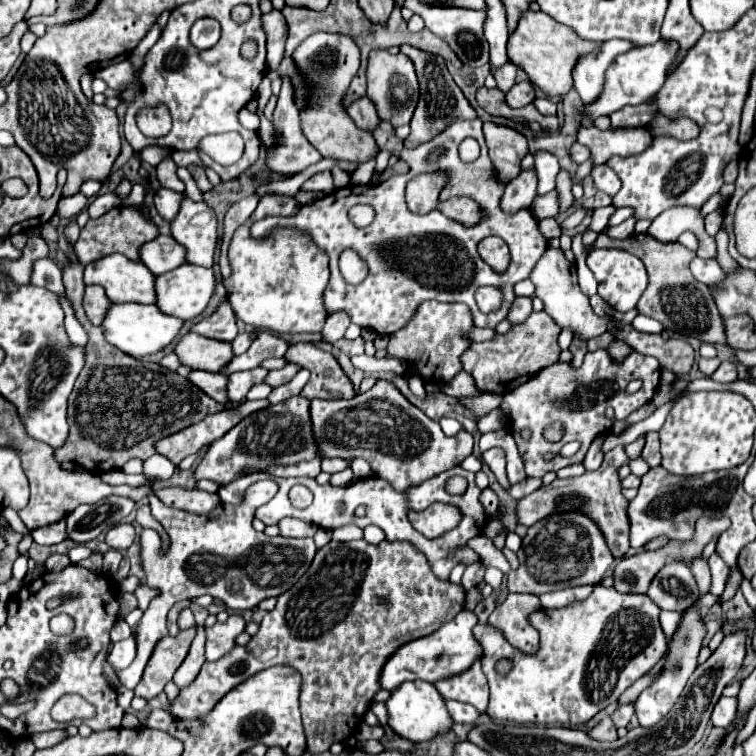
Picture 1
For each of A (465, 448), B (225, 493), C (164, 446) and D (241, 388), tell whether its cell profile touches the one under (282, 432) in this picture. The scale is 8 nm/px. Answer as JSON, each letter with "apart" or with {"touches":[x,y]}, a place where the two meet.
{"A":{"touches":[312,429]},"B":{"touches":[232,480]},"C":{"touches":[237,424]},"D":"apart"}

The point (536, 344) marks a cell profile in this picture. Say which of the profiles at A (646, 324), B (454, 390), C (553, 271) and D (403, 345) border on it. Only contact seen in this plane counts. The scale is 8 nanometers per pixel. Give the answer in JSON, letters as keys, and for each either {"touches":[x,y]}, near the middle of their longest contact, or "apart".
{"A":"apart","B":{"touches":[472,378]},"C":{"touches":[552,318]},"D":{"touches":[460,356]}}

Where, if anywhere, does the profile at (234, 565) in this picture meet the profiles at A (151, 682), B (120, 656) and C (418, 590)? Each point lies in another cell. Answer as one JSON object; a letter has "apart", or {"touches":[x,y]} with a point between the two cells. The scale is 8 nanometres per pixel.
{"A":{"touches":[148,660]},"B":{"touches":[134,655]},"C":{"touches":[300,577]}}

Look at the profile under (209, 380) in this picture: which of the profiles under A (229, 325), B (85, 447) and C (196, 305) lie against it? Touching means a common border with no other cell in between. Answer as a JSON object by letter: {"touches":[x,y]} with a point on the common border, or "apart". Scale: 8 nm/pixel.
{"A":"apart","B":{"touches":[205,392]},"C":"apart"}

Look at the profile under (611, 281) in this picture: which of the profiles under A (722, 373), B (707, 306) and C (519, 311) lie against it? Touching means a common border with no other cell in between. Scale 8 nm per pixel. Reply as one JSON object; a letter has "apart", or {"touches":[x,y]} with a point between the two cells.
{"A":"apart","B":{"touches":[634,256]},"C":"apart"}

